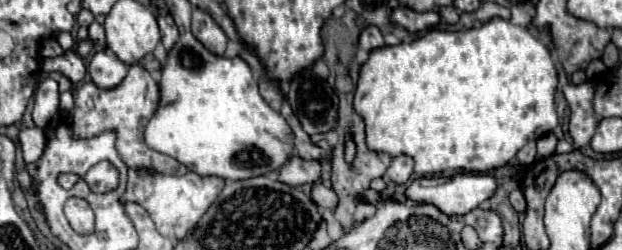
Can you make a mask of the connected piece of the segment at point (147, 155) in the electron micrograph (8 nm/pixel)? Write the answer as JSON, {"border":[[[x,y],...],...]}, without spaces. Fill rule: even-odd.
{"border":[[[133,65],[127,77],[123,79],[123,83],[115,89],[99,89],[93,83],[83,83],[81,87],[75,89],[73,95],[75,95],[75,109],[71,113],[71,127],[73,127],[75,139],[87,139],[87,137],[97,137],[105,131],[115,131],[117,153],[121,155],[123,163],[129,169],[151,169],[151,171],[167,173],[167,175],[187,173],[185,165],[181,165],[173,157],[167,157],[163,153],[149,149],[143,141],[141,117],[143,117],[143,127],[145,127],[147,119],[151,119],[159,103],[159,85],[141,65]]]}

